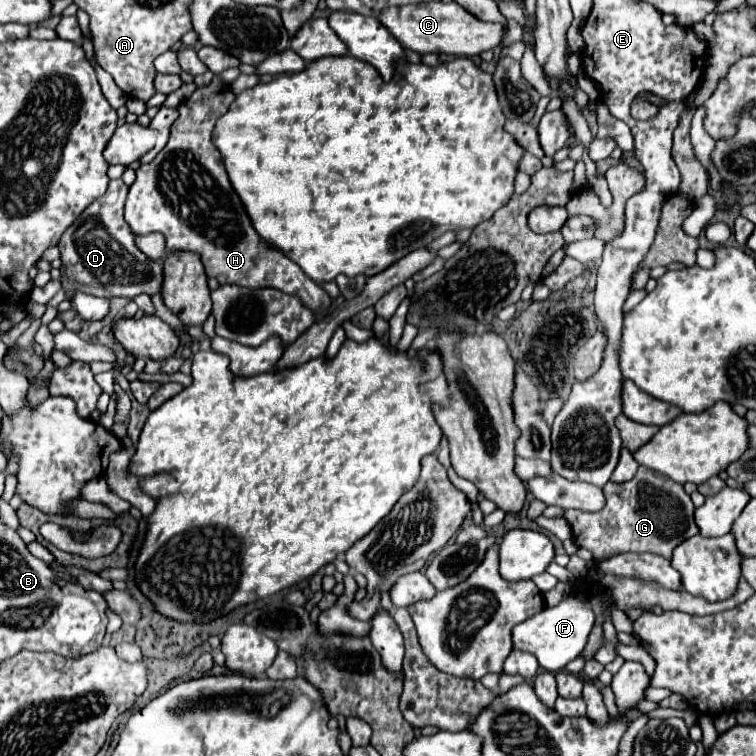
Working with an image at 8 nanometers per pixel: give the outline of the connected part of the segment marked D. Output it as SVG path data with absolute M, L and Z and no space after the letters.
M122 179L110 181L108 191L70 225L70 229L62 235L60 261L62 275L60 283L66 291L66 297L72 301L78 291L94 295L94 297L128 297L134 299L142 293L156 295L162 293L164 269L160 261L146 257L134 243L134 233L124 221L124 201L126 201L128 185Z

